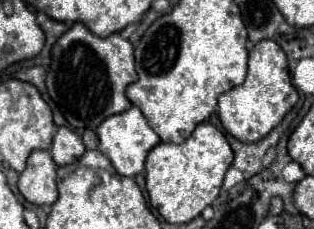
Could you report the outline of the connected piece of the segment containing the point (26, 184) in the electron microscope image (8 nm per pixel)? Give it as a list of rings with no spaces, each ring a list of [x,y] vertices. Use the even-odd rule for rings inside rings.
[[[48,150],[32,152],[28,158],[28,166],[18,180],[18,190],[22,192],[22,196],[36,206],[54,204],[58,200],[56,168],[58,166],[54,164]]]

